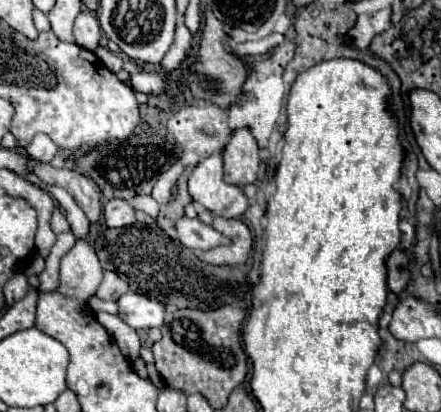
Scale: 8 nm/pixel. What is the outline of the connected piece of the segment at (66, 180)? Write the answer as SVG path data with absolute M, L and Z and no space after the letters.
M36 160L28 164L28 170L32 170L44 182L66 188L68 194L76 200L76 204L84 210L88 220L98 222L102 206L100 206L100 188L94 184L94 180L86 180L86 176L70 168L52 168L50 164L42 164Z

